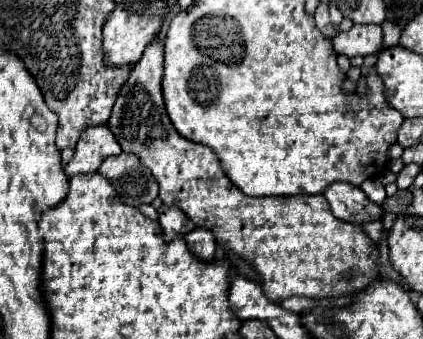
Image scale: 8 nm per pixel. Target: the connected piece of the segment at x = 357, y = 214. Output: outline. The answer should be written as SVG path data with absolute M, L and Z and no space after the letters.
M332 183L324 189L324 197L334 217L350 223L366 223L382 217L382 207L372 203L356 185Z

